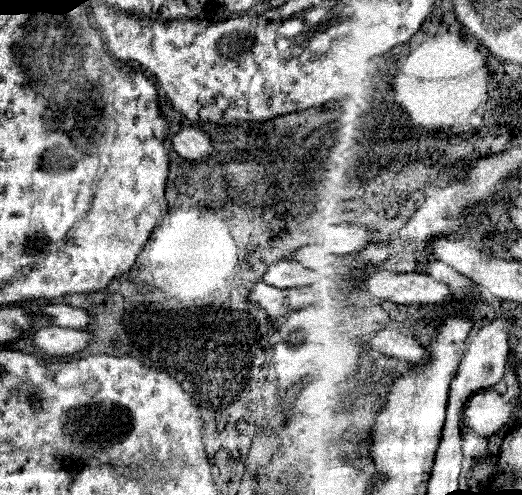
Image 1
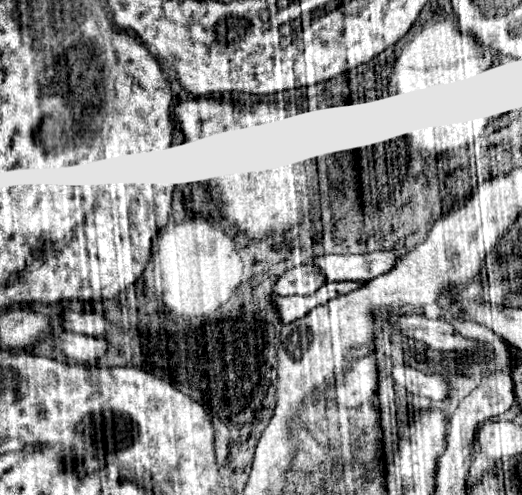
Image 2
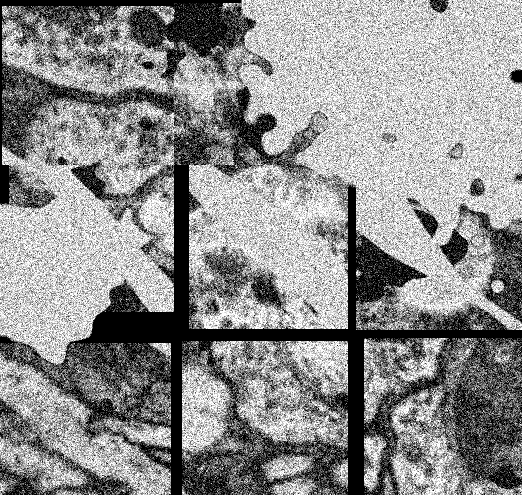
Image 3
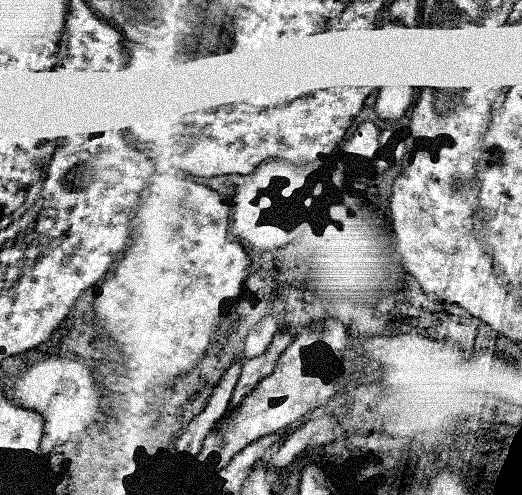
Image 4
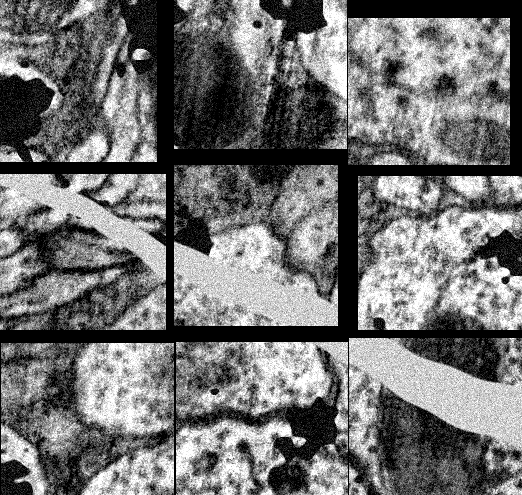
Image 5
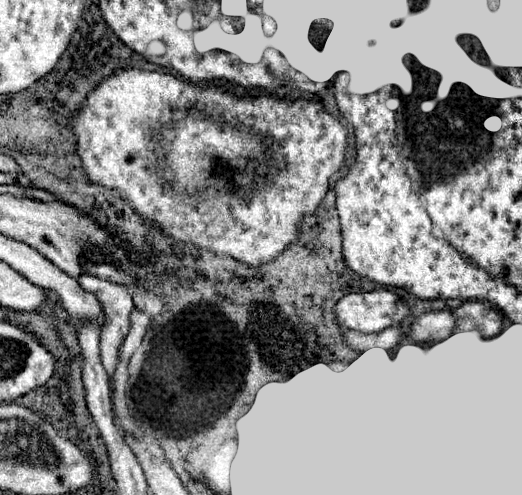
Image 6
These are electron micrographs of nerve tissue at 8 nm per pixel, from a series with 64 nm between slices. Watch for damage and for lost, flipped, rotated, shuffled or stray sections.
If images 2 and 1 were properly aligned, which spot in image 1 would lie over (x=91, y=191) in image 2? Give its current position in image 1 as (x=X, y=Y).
(x=90, y=192)

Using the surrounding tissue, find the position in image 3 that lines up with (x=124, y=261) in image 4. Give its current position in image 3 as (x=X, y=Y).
(x=75, y=101)

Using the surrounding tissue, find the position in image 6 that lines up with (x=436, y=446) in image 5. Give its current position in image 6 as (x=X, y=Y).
(x=457, y=93)

